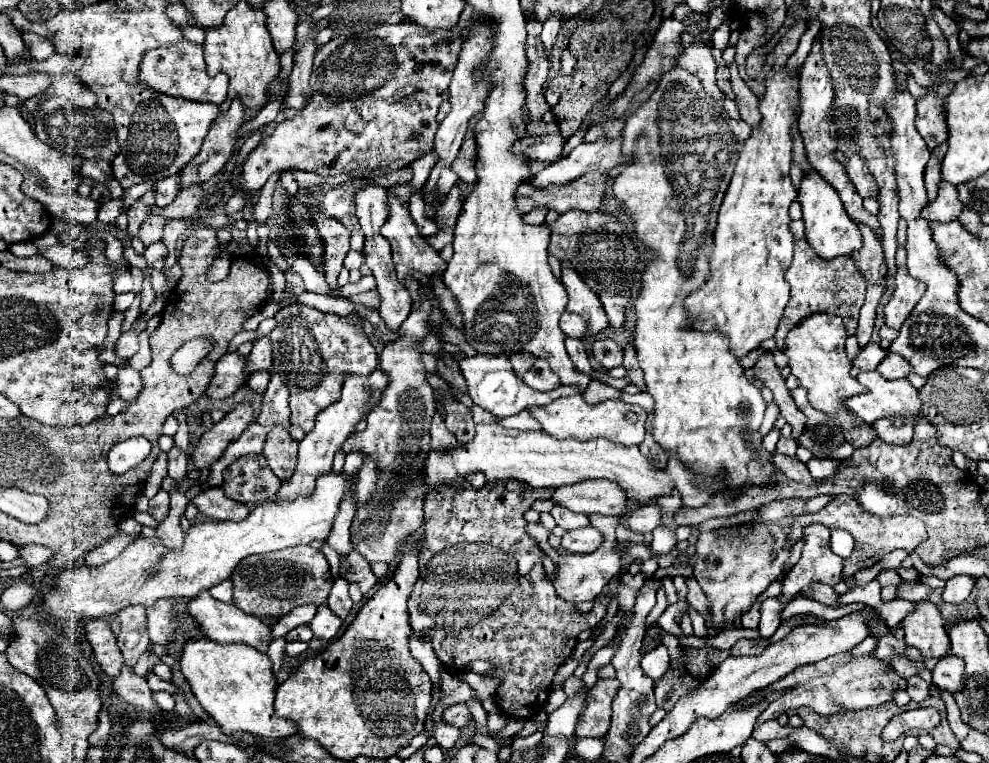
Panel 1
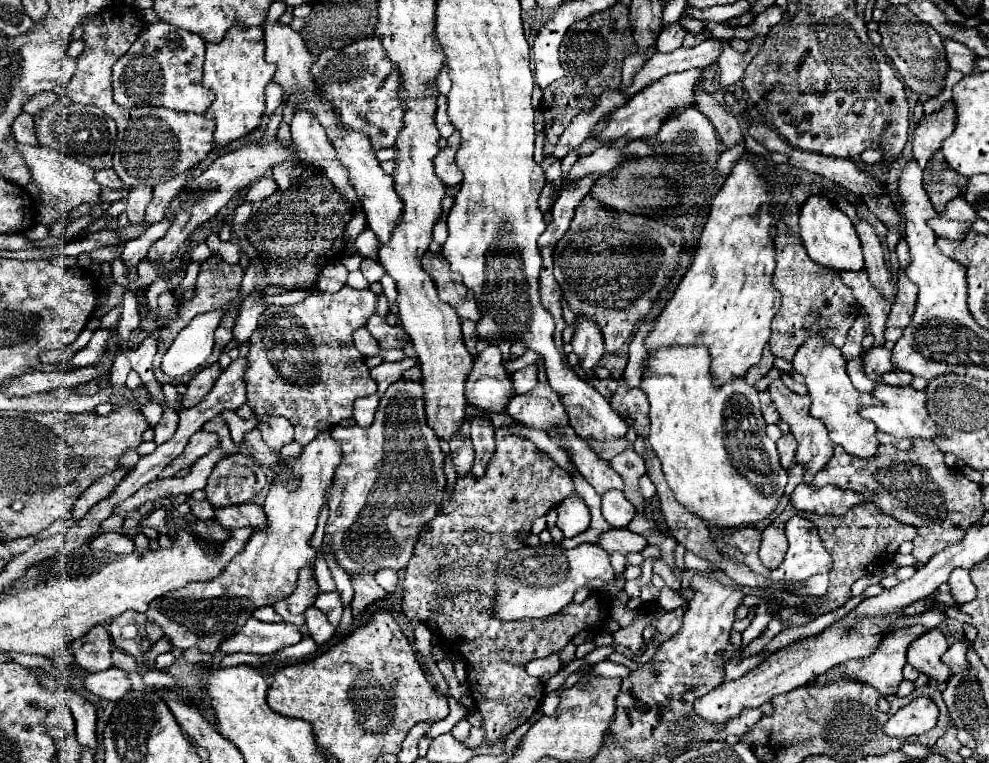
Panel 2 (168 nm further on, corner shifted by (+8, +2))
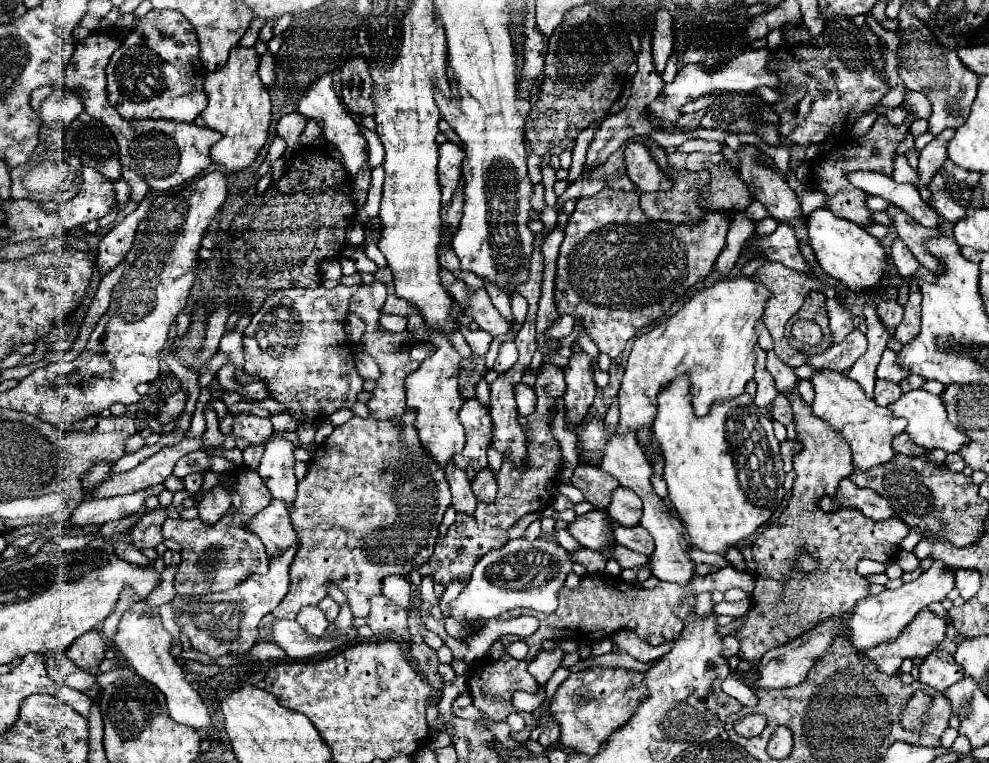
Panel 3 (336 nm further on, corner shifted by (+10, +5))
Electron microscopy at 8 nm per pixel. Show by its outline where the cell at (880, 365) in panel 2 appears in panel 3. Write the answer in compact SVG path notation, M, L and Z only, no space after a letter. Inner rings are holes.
M886 349L884 355L882 355L882 359L880 359L878 371L876 371L878 379L886 379L886 381L894 381L894 383L898 383L898 381L902 381L908 373L910 373L910 371L902 369L902 367L896 363L896 351Z

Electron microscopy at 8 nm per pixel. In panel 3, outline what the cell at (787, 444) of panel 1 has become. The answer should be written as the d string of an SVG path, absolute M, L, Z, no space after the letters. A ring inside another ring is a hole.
M786 439L784 443L780 443L780 455L784 461L784 471L792 471L792 455L796 455L800 451L800 443L798 441L790 441Z

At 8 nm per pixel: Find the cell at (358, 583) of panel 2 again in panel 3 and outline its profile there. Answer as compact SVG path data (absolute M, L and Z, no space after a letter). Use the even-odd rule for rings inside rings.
M382 593L370 597L370 615L366 617L366 621L374 635L402 637L404 641L410 639L406 609L398 607L396 603L386 599Z

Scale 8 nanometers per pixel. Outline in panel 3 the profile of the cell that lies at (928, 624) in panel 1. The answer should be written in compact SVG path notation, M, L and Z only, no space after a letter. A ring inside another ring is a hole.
M938 647L922 659L918 671L920 671L920 681L934 687L940 693L944 693L944 689L948 689L950 685L954 685L964 677L962 667L954 663L952 655Z

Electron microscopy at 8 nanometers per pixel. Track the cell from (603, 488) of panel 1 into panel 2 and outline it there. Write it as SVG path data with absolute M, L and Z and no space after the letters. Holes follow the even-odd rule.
M610 490L602 496L602 514L612 528L626 528L636 510L620 490Z

